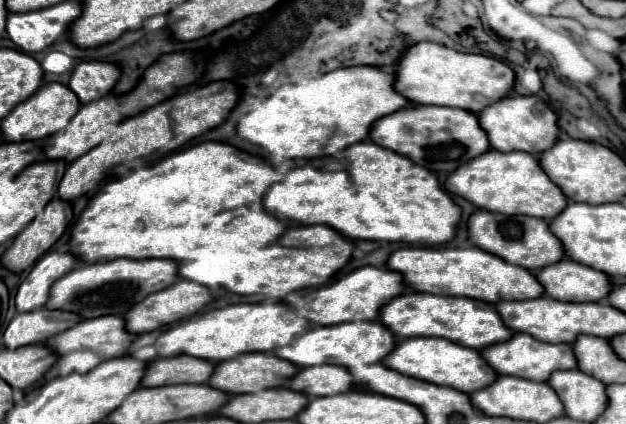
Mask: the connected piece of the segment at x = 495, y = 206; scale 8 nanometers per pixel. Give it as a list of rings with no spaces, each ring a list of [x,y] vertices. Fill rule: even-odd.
[[[489,150],[467,164],[461,164],[455,172],[445,178],[445,190],[449,194],[457,194],[469,200],[473,206],[499,212],[499,214],[525,214],[543,220],[551,220],[565,206],[567,198],[563,192],[549,180],[549,176],[541,170],[535,156],[527,152],[495,152]]]

